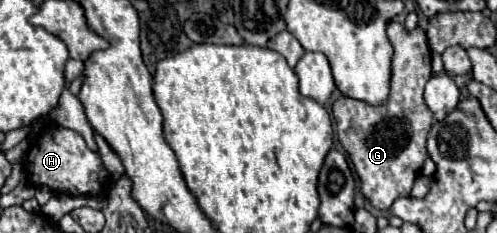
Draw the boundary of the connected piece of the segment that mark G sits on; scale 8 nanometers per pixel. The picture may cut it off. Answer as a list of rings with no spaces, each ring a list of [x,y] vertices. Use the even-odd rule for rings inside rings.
[[[391,21],[387,27],[393,45],[391,63],[391,95],[385,105],[369,105],[365,101],[341,97],[333,103],[337,121],[337,137],[361,179],[361,193],[377,209],[389,209],[395,199],[407,197],[427,159],[427,135],[433,125],[433,115],[423,103],[425,81],[431,77],[431,51],[423,29],[407,33],[401,23]]]

